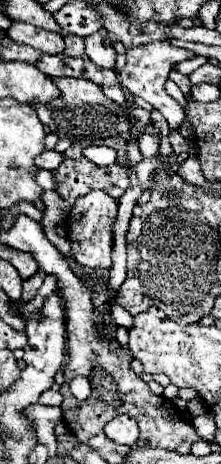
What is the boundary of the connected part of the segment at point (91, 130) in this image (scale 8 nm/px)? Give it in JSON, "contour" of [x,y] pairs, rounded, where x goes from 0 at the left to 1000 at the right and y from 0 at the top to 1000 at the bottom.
{"contour":[[[235,168],[235,177],[262,185],[271,207],[226,216],[226,224],[127,220],[127,228],[145,228],[181,263],[226,272],[226,280],[262,289],[271,297],[425,306],[425,302],[462,302],[462,297],[489,297],[489,293],[516,293],[597,276],[606,254],[588,237],[552,241],[534,228],[516,228],[516,220],[480,211],[462,190],[434,185],[425,177],[353,172],[353,168]]]}

